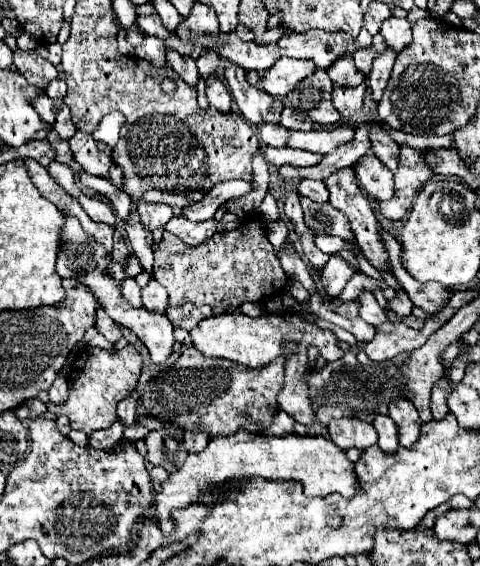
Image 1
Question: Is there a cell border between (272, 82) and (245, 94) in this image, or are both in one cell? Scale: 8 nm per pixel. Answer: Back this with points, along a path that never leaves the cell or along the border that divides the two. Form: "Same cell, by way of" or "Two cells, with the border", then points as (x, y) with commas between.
Two cells, with the border (260, 87), (261, 89), (263, 89), (263, 91), (266, 91), (268, 94), (283, 99)

